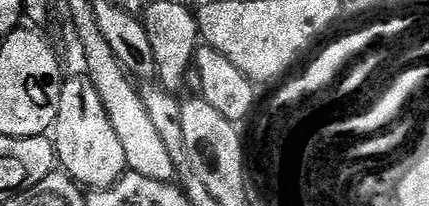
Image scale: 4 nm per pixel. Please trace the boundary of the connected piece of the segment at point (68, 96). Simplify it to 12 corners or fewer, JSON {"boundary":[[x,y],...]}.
{"boundary":[[87,75],[60,85],[59,167],[99,190],[129,171]]}

